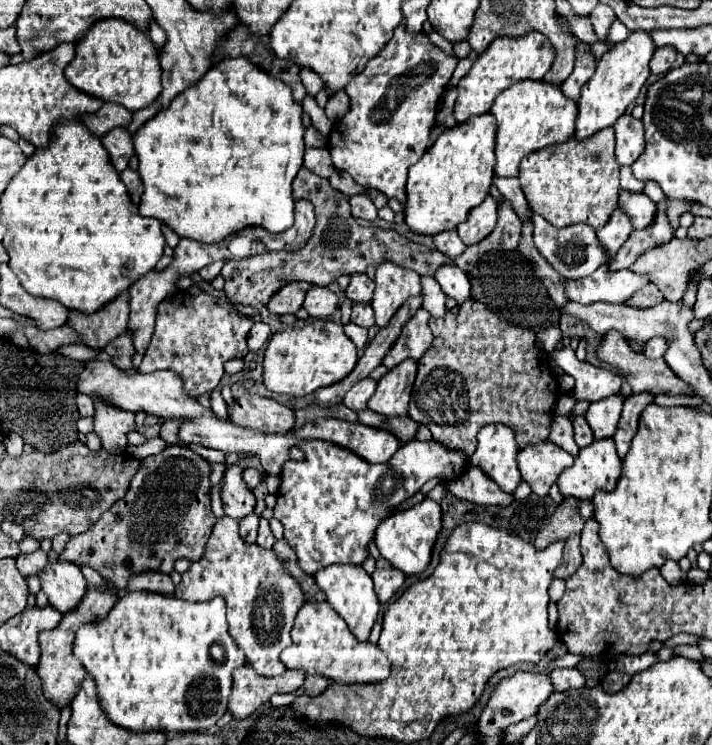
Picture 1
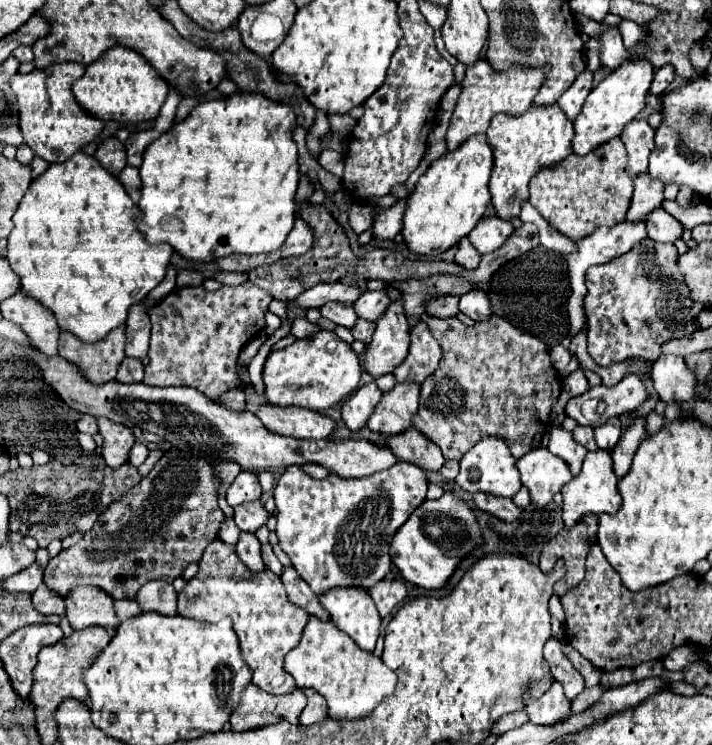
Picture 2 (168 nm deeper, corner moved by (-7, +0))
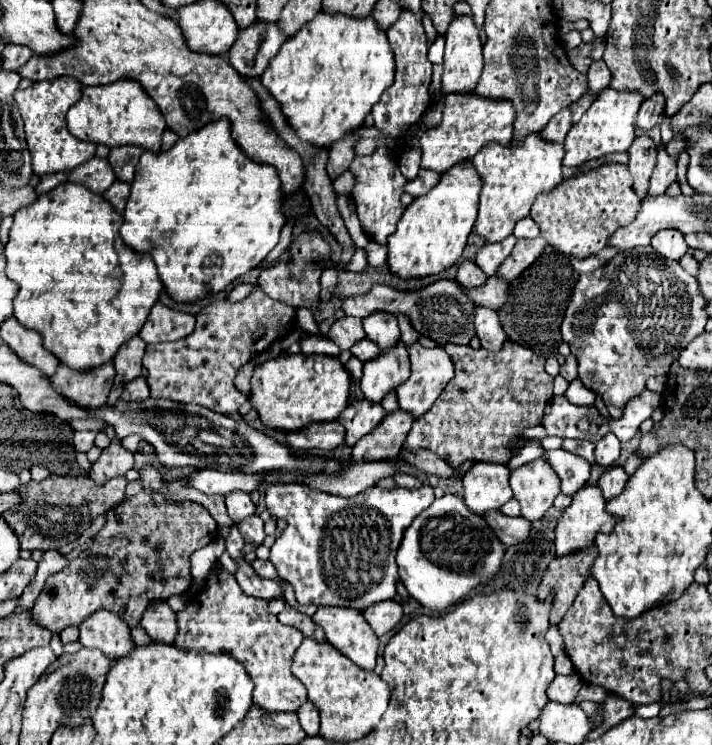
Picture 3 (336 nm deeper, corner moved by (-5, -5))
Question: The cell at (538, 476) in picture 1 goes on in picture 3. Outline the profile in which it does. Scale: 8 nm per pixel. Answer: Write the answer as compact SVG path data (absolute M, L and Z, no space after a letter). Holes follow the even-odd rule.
M544 458L532 460L510 474L510 488L518 498L522 516L530 522L540 520L560 494L560 480Z

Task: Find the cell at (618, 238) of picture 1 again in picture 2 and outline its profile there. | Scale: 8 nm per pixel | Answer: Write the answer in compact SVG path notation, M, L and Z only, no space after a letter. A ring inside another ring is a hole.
M640 173L634 179L634 195L630 201L630 209L626 213L626 223L636 223L636 219L646 217L652 209L660 207L664 199L662 191L664 185L660 181L654 181L648 173Z

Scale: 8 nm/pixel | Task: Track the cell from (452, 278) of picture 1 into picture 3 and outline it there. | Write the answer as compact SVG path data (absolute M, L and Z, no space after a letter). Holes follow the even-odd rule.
M478 306L474 312L474 326L476 326L476 334L482 342L482 348L498 350L506 342L506 332L502 330L502 326L498 322L496 310Z

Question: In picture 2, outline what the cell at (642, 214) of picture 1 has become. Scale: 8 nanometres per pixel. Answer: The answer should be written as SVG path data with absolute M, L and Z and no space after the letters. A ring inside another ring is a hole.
M662 207L646 215L646 229L648 237L660 243L674 243L682 235L682 223Z

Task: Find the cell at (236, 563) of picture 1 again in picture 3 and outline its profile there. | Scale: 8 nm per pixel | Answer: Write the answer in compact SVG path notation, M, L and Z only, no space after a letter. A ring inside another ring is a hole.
M214 566L206 586L192 598L186 610L178 612L178 636L174 646L188 652L226 652L234 656L244 664L254 682L254 706L268 714L296 712L306 702L306 688L290 672L290 666L292 656L304 638L296 628L280 624L266 608L266 600L246 596L234 576L226 574L220 566Z

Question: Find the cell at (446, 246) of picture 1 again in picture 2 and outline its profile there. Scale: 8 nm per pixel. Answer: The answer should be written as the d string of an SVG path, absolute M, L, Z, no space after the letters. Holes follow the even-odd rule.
M464 237L460 243L458 243L458 251L456 251L456 259L454 259L458 265L464 265L468 269L476 267L480 263L480 253L472 247L472 243Z

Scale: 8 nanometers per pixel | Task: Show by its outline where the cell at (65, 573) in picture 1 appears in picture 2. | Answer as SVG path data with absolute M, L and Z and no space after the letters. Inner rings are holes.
M76 587L64 603L72 629L84 629L90 625L116 629L120 625L114 613L114 599L96 587Z

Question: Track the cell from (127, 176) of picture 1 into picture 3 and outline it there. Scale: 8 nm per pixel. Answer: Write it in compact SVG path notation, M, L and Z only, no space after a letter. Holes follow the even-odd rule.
M114 182L106 192L104 192L104 198L112 204L112 208L122 214L124 212L124 206L126 206L126 200L130 196L130 184L122 184L122 182Z

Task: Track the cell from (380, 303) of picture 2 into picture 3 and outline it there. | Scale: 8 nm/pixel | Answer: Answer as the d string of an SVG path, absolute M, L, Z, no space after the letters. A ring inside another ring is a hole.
M374 312L364 318L364 330L366 336L378 344L380 350L394 348L394 344L400 342L400 328L398 328L398 318L394 314L386 312Z

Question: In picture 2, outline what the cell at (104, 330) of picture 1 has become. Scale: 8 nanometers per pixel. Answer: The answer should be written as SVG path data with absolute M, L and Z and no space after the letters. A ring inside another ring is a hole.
M126 325L116 327L116 331L112 331L112 335L106 335L100 343L80 343L76 335L68 335L68 331L62 331L58 353L60 357L76 363L92 383L106 383L116 377L118 365L126 357L124 343Z

